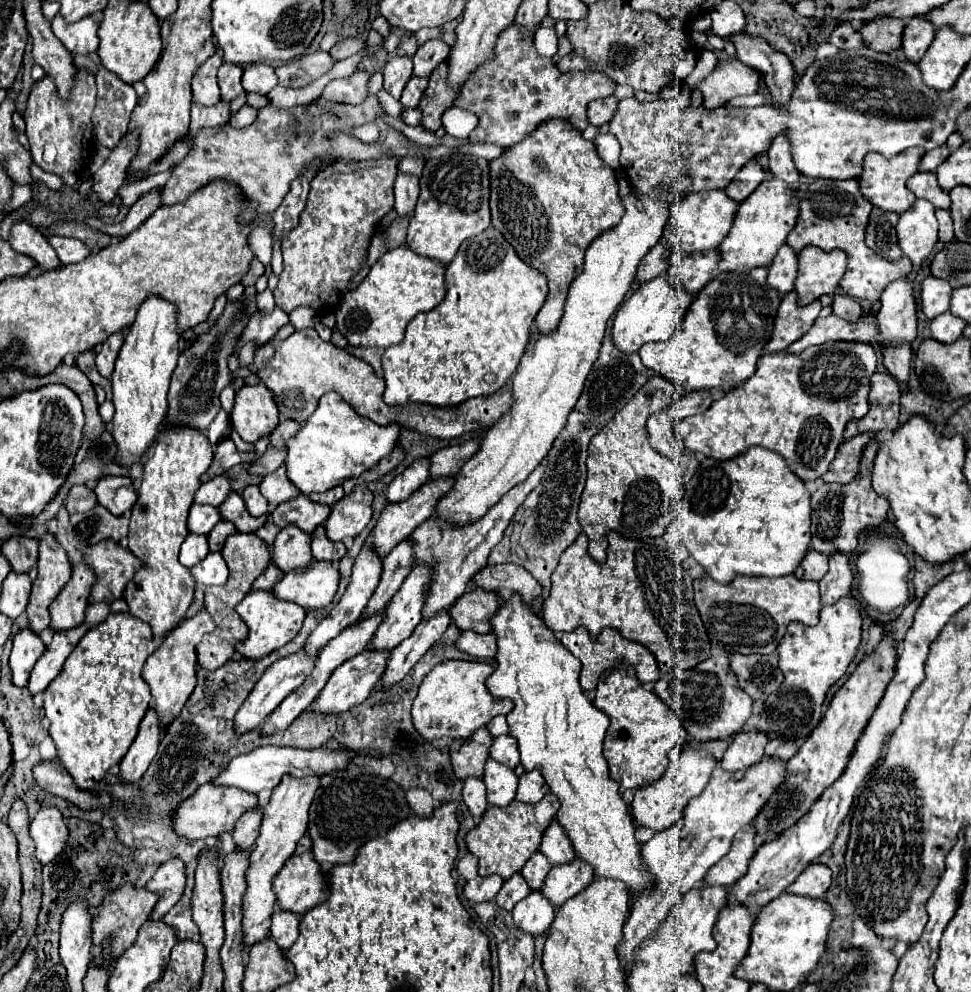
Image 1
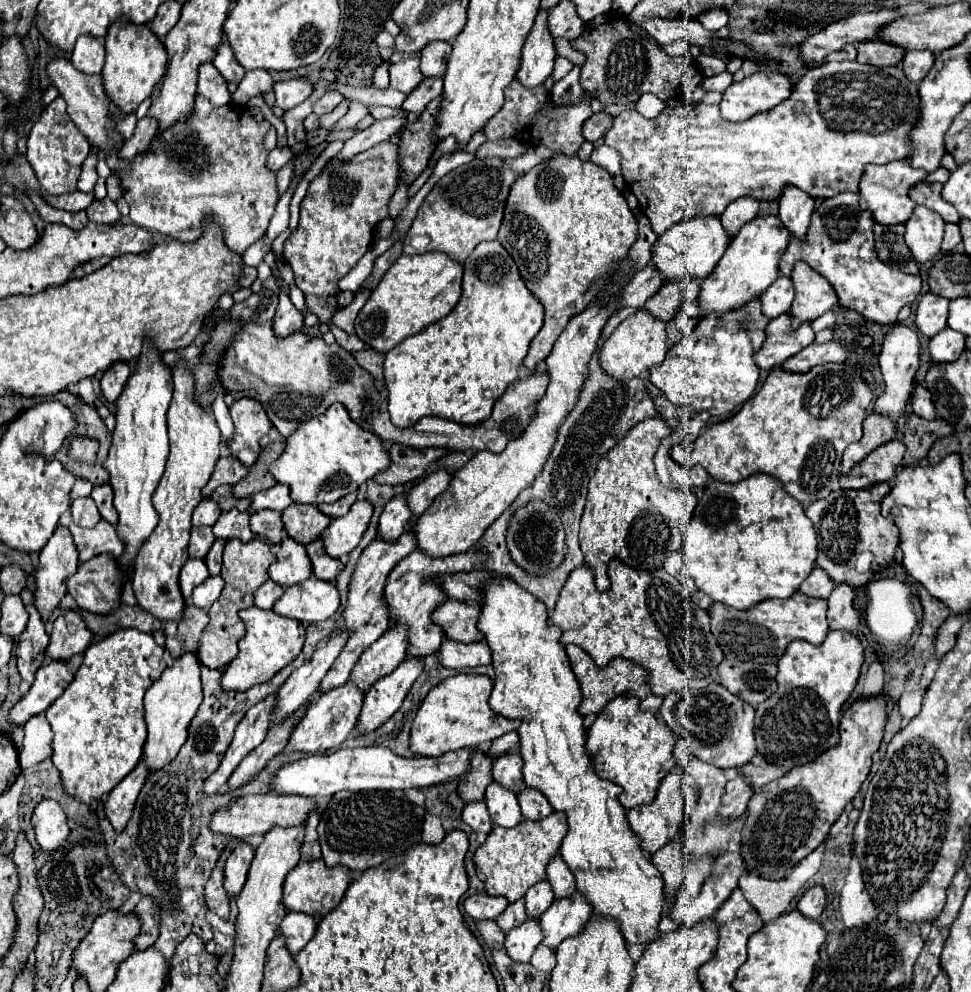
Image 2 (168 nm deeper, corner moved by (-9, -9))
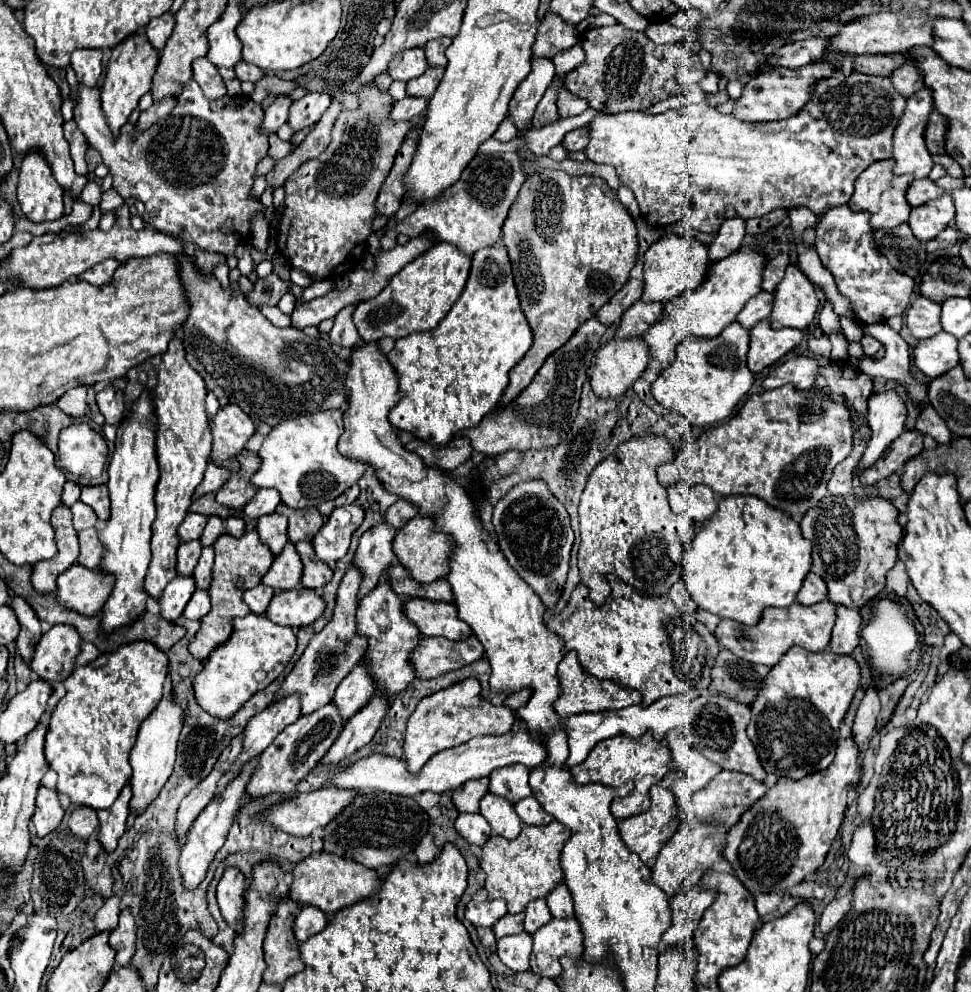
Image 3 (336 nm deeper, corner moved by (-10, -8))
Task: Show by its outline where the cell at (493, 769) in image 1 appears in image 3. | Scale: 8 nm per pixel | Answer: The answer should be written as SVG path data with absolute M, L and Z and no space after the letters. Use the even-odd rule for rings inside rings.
M486 794L480 800L480 814L492 828L494 836L502 836L506 840L514 840L522 830L522 820L514 812L514 806L496 798L494 794Z

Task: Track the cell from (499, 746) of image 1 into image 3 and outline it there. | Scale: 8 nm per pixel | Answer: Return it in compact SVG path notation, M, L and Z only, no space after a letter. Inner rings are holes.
M504 766L504 770L496 770L496 774L490 774L490 794L506 798L510 804L516 804L532 794L528 784L530 770L526 766Z

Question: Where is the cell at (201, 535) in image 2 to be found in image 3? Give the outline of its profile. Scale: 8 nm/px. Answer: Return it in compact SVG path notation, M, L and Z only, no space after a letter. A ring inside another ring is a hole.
M186 542L178 546L178 554L176 554L176 572L178 576L190 576L194 566L196 566L196 558L200 558L200 542Z

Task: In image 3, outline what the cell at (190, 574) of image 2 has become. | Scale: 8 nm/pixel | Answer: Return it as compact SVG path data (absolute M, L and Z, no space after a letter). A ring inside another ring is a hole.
M190 576L188 578L174 578L158 598L160 616L166 622L174 622L176 618L180 618L184 612L184 606L188 604L194 590L196 590L196 586L192 586Z

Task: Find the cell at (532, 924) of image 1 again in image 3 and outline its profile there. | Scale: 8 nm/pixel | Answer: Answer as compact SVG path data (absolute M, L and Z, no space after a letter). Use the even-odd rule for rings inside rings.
M520 932L516 936L508 936L498 940L496 954L512 972L526 972L530 968L530 952L532 952L532 936Z

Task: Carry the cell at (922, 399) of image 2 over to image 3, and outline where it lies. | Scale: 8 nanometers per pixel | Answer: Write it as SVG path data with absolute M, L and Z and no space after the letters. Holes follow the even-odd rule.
M928 406L928 410L924 410L924 414L918 416L918 422L916 422L916 430L922 432L922 434L928 434L932 436L938 444L950 444L952 442L952 434L950 430L946 428L944 420Z

